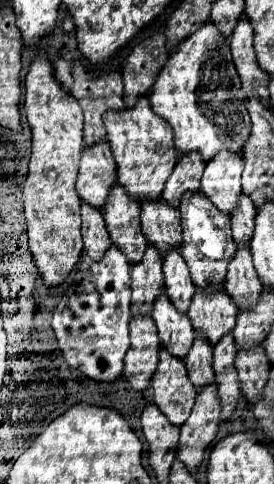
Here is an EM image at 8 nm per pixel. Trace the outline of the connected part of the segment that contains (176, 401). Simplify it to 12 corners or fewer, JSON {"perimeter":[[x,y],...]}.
{"perimeter":[[160,347],[154,403],[182,425],[196,397],[184,359]]}

